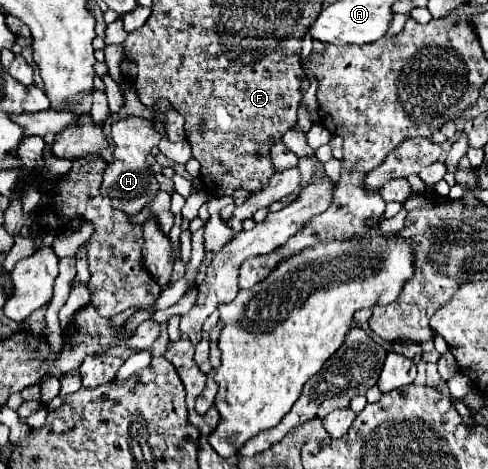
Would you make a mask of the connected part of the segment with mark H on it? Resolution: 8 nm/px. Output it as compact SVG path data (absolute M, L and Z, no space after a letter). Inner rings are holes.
M127 116L111 124L111 138L115 142L115 152L113 152L113 162L107 164L103 172L101 194L111 198L113 208L119 208L129 216L135 216L155 198L159 190L159 184L155 180L155 174L147 158L151 150L159 144L161 134L155 130L153 122L139 118L139 116Z

